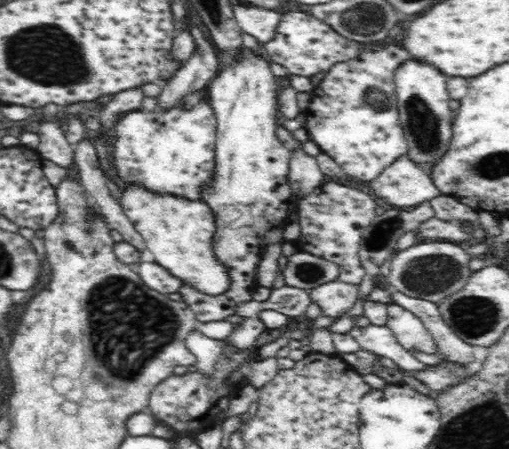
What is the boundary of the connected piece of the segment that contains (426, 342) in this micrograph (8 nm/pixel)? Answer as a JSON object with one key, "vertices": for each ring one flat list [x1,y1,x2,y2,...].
{"vertices":[[391,303,387,307,386,326,395,334,399,345,408,352,431,355,439,351,435,336,431,336,423,320,400,305]]}

